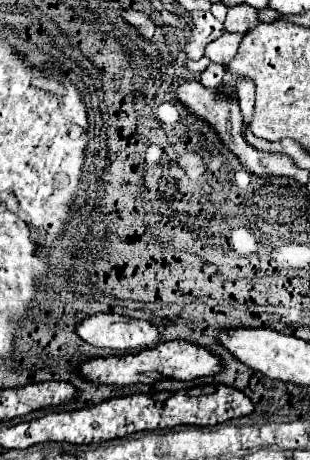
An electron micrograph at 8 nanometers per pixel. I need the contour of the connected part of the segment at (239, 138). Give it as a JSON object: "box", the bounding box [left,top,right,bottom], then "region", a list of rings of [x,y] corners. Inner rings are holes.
{"box":[176,82,272,178],"region":[[[186,82],[186,84],[182,84],[182,86],[176,90],[176,98],[178,98],[182,104],[186,104],[190,112],[194,112],[196,116],[204,118],[206,122],[210,122],[210,124],[216,128],[220,140],[240,158],[240,164],[242,164],[246,170],[250,170],[250,172],[254,172],[256,176],[262,176],[262,178],[270,178],[270,176],[272,176],[270,172],[266,172],[266,170],[262,168],[262,164],[260,164],[260,160],[258,160],[258,150],[256,150],[254,146],[246,144],[242,112],[240,112],[240,104],[238,104],[238,98],[236,98],[236,96],[234,96],[234,98],[222,98],[222,94],[218,94],[218,88],[206,88],[206,86],[202,86],[200,82]]]}

